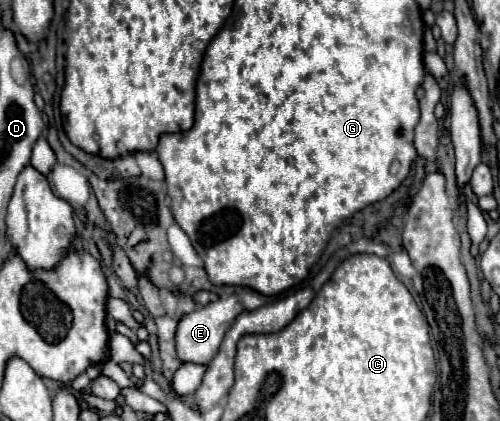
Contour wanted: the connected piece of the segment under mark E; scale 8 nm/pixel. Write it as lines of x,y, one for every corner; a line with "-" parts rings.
232,294
220,302
210,302
206,306
196,308
190,314
184,314
176,328
176,356
180,362
196,362
196,364
208,364
222,344
222,338
226,330
232,326
232,320
242,312
242,304

